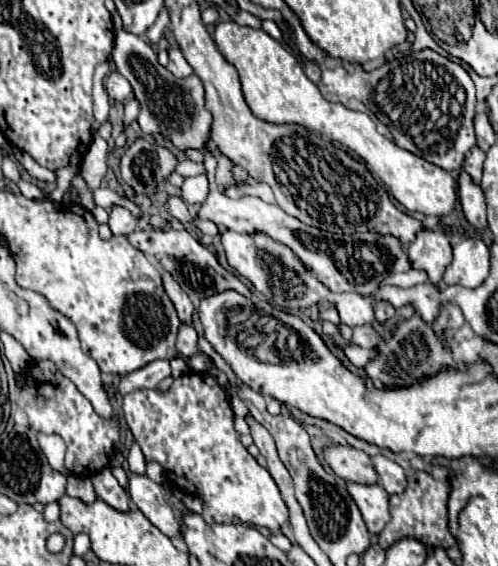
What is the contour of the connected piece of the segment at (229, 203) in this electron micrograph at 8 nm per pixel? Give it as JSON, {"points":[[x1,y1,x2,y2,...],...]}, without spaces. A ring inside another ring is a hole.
{"points":[[207,155,204,162,209,180,208,200,204,206,200,206,198,216,212,220,218,228,232,228,240,232,252,234,254,230,260,230,278,242,284,242,296,254,300,260,312,270,312,274,328,286,332,292,358,292,358,294,372,294,376,290,376,284,394,272,408,272,410,262,408,256,402,250,402,244,396,242,396,238,378,236,372,232,366,234,328,234,318,228,306,226,300,220,292,218,290,214,284,214,276,204,268,204,256,196,242,196,242,198,228,198,226,194,216,190,214,174,217,166,217,159,213,155]]}

